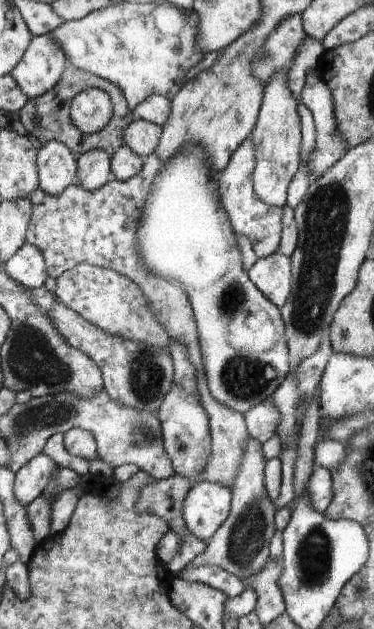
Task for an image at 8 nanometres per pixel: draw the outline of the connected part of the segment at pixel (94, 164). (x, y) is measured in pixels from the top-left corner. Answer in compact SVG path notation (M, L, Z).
M90 150L77 157L76 178L84 190L98 190L112 180L110 170L111 156L104 150Z

